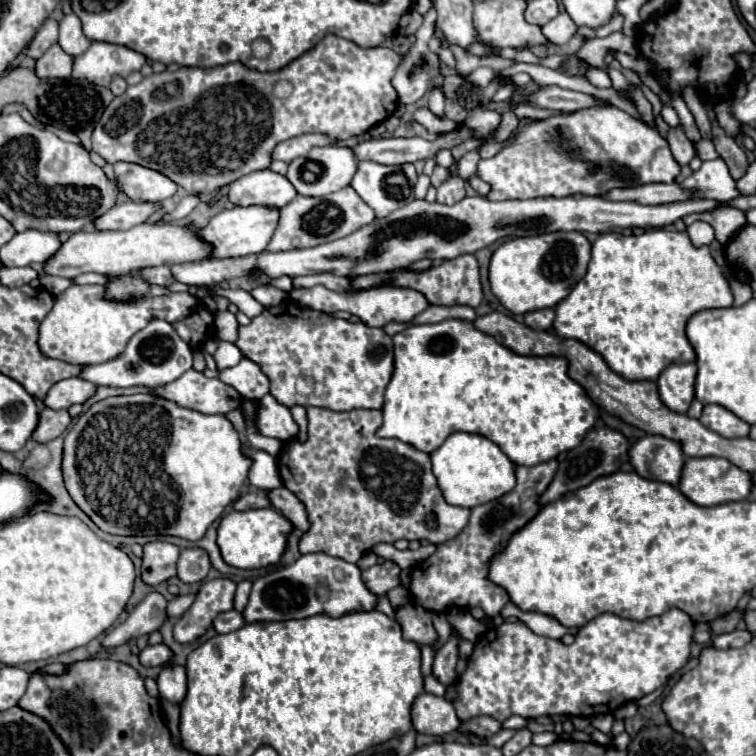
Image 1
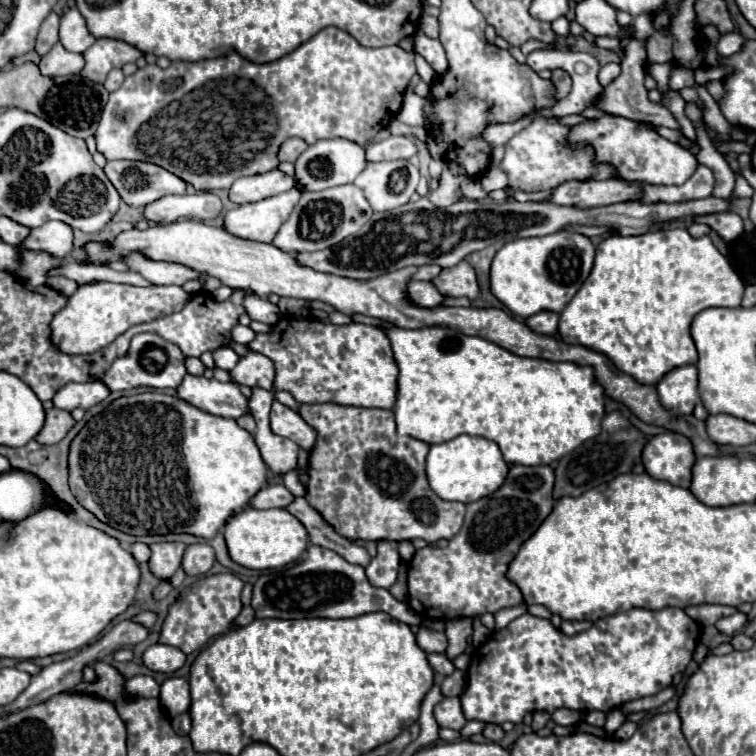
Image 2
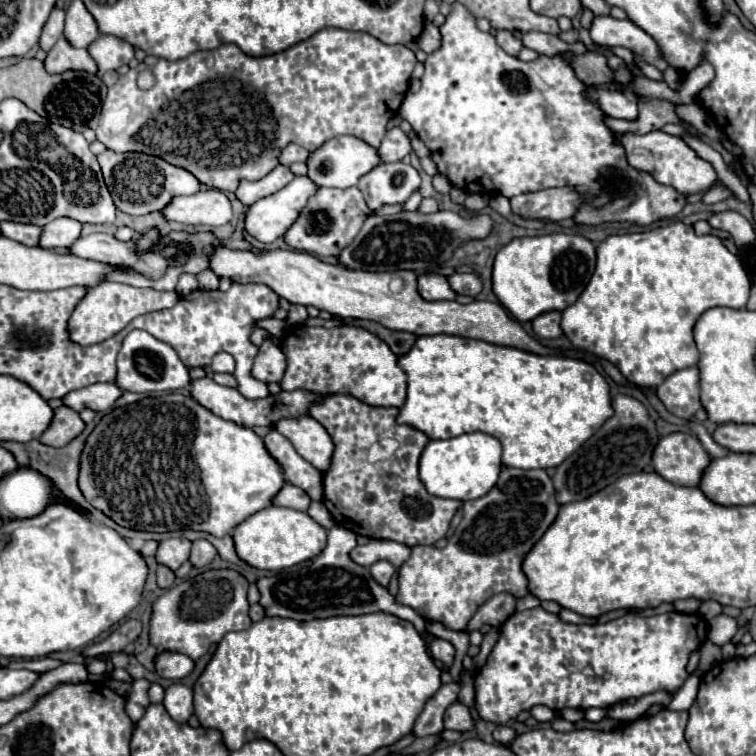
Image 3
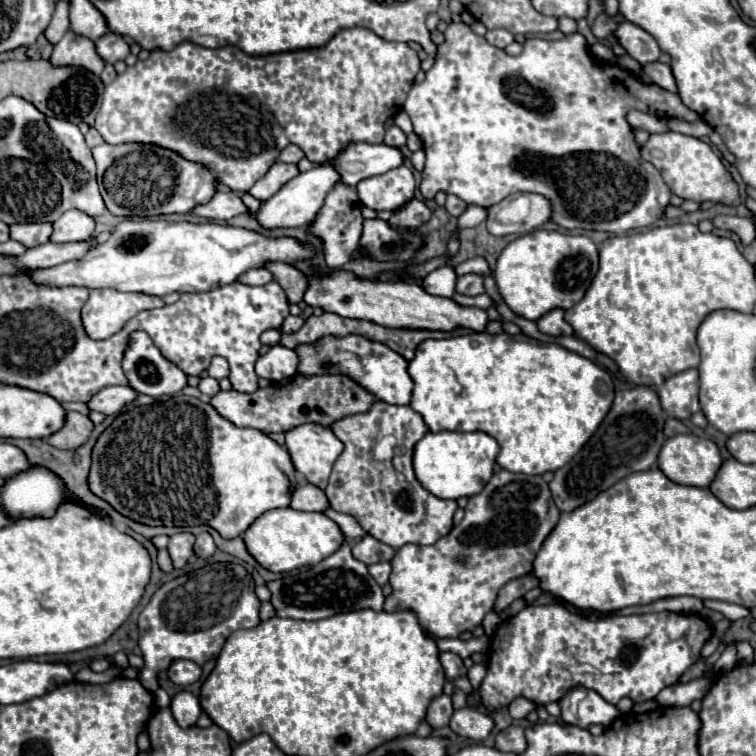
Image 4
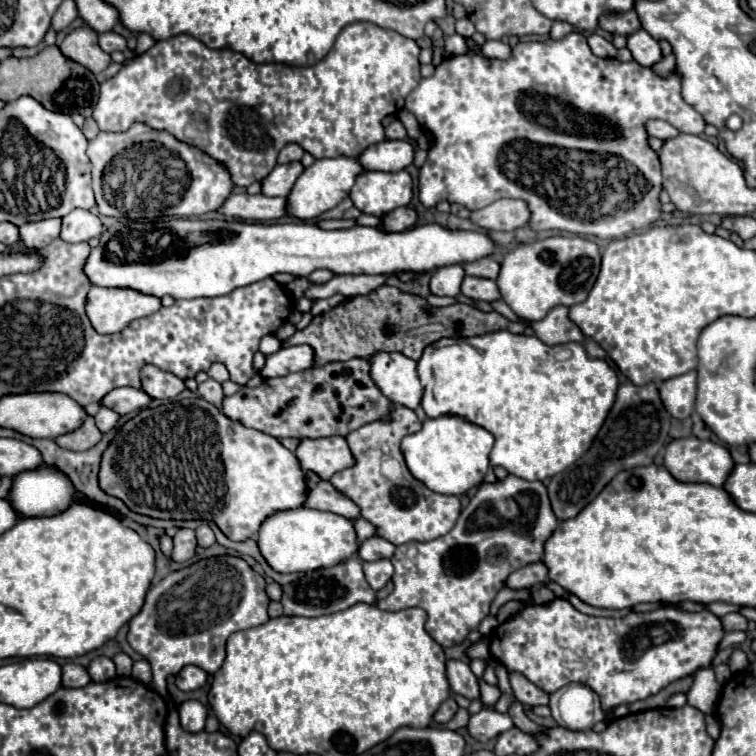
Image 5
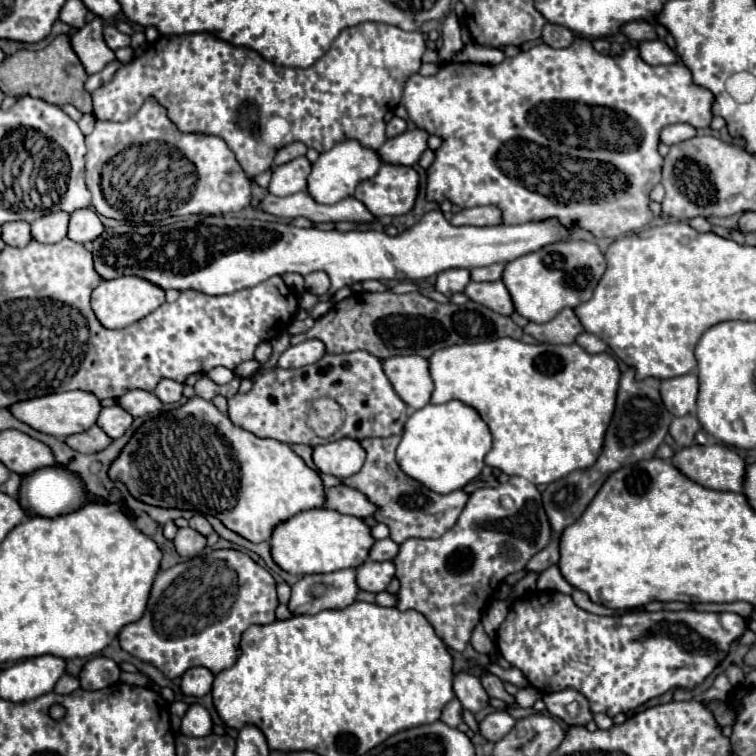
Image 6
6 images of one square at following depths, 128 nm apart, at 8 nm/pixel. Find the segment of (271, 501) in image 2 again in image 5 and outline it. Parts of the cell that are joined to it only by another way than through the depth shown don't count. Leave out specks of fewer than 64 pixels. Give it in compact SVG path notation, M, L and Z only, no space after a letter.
M324 480L308 492L304 506L314 510L324 510L324 512L334 512L350 520L360 516L360 508L352 500L348 500L348 496L344 496L342 492L336 492L336 488Z

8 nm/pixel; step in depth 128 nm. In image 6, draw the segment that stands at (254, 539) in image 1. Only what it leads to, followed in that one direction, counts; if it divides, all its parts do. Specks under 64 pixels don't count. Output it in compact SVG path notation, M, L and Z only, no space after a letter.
M328 508L304 510L290 520L278 524L272 532L272 558L288 574L322 574L342 568L358 568L368 560L368 552L374 544L372 528L356 516L344 516Z

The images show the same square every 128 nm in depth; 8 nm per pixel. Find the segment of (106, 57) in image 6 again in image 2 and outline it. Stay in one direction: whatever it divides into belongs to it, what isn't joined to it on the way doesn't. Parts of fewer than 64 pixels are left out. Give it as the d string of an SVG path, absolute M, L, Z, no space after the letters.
M60 42L54 44L54 48L40 60L40 72L50 78L64 74L80 74L82 68L84 68L82 54L68 52Z

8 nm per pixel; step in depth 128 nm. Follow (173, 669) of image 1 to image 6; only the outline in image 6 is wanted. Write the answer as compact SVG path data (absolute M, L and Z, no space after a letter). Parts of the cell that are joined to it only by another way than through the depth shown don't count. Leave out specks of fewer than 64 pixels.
M192 704L182 718L182 732L184 736L208 736L212 732L212 718L208 710L200 704Z

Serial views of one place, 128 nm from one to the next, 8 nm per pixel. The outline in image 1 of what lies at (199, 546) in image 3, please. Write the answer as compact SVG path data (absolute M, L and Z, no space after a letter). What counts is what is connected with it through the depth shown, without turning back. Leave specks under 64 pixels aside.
M186 548L178 558L178 578L182 582L202 582L210 572L208 552L202 548Z

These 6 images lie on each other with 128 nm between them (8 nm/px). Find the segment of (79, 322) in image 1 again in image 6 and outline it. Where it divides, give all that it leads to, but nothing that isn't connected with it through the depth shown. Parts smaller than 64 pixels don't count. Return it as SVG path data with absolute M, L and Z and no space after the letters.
M118 276L116 280L102 280L92 292L92 310L106 328L114 330L134 324L136 320L154 312L164 302L164 290L156 288L156 284L148 284L148 280L140 280L138 276Z

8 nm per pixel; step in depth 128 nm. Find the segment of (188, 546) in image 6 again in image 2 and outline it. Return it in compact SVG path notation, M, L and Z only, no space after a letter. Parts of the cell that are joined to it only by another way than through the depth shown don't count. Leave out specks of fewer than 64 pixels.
M162 542L150 546L150 570L156 578L168 580L182 564L182 556L186 550L186 544L182 542Z

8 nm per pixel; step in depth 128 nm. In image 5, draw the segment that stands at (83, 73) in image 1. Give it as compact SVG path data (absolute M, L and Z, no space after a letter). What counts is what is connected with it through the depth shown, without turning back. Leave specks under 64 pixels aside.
M104 32L104 34L100 34L100 48L108 54L112 54L114 50L124 50L126 38L116 34L116 32Z

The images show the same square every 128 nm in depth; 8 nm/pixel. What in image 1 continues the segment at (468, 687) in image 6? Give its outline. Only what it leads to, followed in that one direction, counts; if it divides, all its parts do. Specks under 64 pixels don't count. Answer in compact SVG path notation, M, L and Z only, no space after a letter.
M408 602L396 614L396 620L402 626L404 638L420 646L432 646L438 640L438 634L432 626L432 614L421 606Z

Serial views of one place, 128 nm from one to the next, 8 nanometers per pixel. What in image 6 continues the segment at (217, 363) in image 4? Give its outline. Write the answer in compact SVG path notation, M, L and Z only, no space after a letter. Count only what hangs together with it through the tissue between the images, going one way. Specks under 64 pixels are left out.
M218 366L218 368L212 368L212 370L208 372L208 378L214 380L216 384L226 384L226 382L230 382L230 380L234 378L234 374L232 374L232 370Z

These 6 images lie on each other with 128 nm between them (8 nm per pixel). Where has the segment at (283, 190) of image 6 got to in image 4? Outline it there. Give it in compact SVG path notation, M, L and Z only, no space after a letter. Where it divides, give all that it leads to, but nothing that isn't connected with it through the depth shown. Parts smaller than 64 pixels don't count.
M276 162L276 164L268 170L268 174L266 174L264 178L260 178L260 180L252 186L250 194L252 194L254 198L258 198L260 202L264 202L264 200L268 200L270 196L274 196L288 180L292 180L292 178L298 176L298 174L300 174L300 170L298 170L296 164Z

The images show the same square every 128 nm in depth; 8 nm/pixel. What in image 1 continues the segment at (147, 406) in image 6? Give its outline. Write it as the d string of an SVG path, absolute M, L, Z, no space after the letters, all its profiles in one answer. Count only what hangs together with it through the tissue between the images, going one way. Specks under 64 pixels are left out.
M68 378L56 382L50 388L44 404L52 410L60 410L60 408L70 408L72 404L84 404L94 394L96 394L96 384L80 378Z

